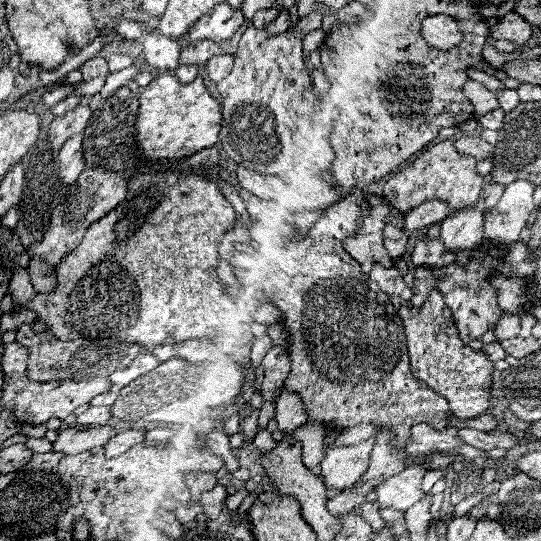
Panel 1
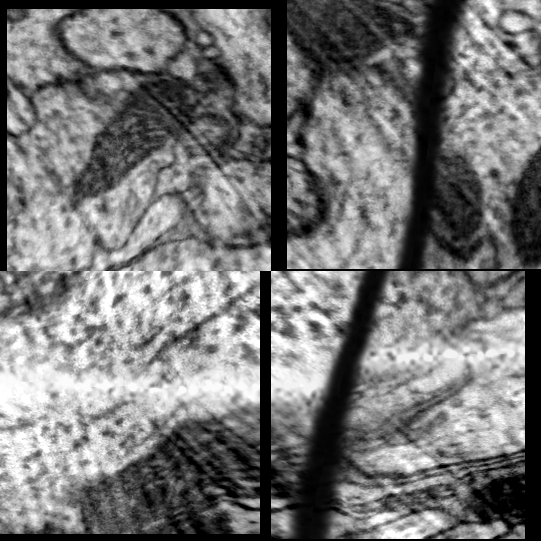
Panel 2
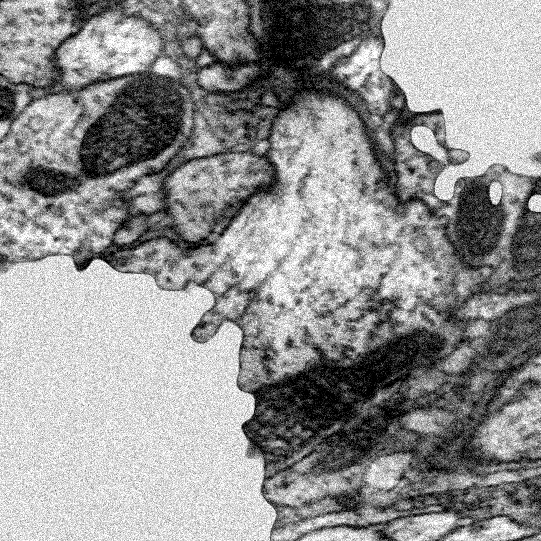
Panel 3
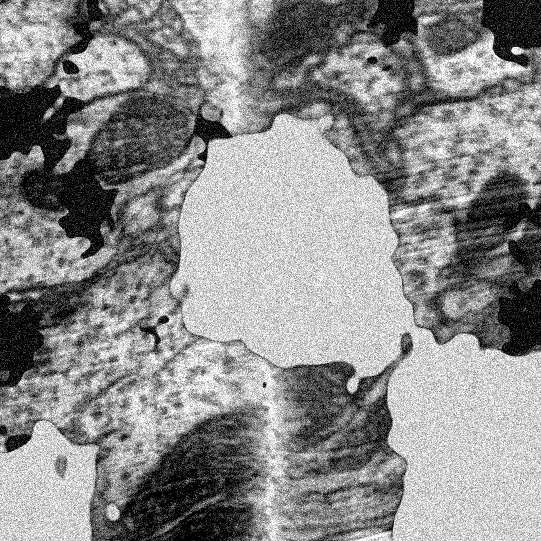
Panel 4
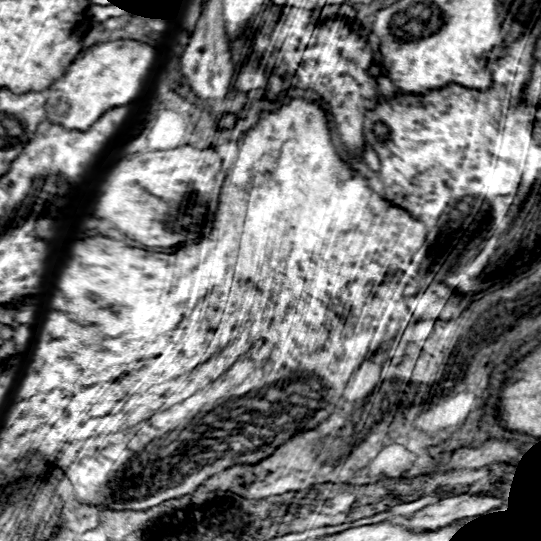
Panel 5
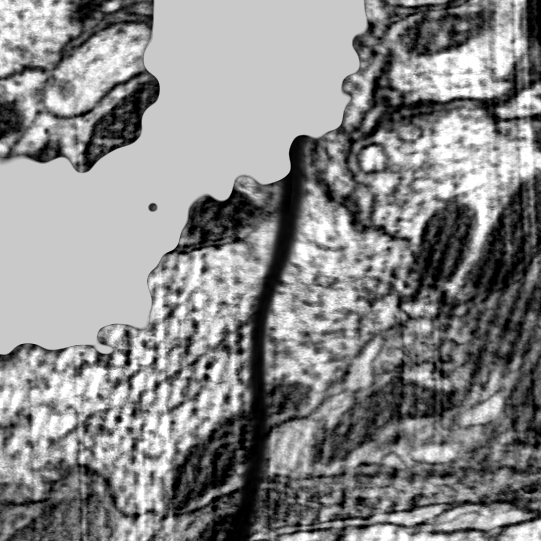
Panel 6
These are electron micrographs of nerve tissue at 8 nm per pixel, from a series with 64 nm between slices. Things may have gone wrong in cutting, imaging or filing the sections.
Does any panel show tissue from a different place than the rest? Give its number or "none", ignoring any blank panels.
1

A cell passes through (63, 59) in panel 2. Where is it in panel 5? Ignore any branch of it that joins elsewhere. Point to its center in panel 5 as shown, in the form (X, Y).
(22, 42)

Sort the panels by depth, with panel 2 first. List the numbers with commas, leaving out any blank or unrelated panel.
2, 3, 4, 5, 6

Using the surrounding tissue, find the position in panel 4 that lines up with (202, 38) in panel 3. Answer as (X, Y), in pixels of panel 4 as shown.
(200, 62)

